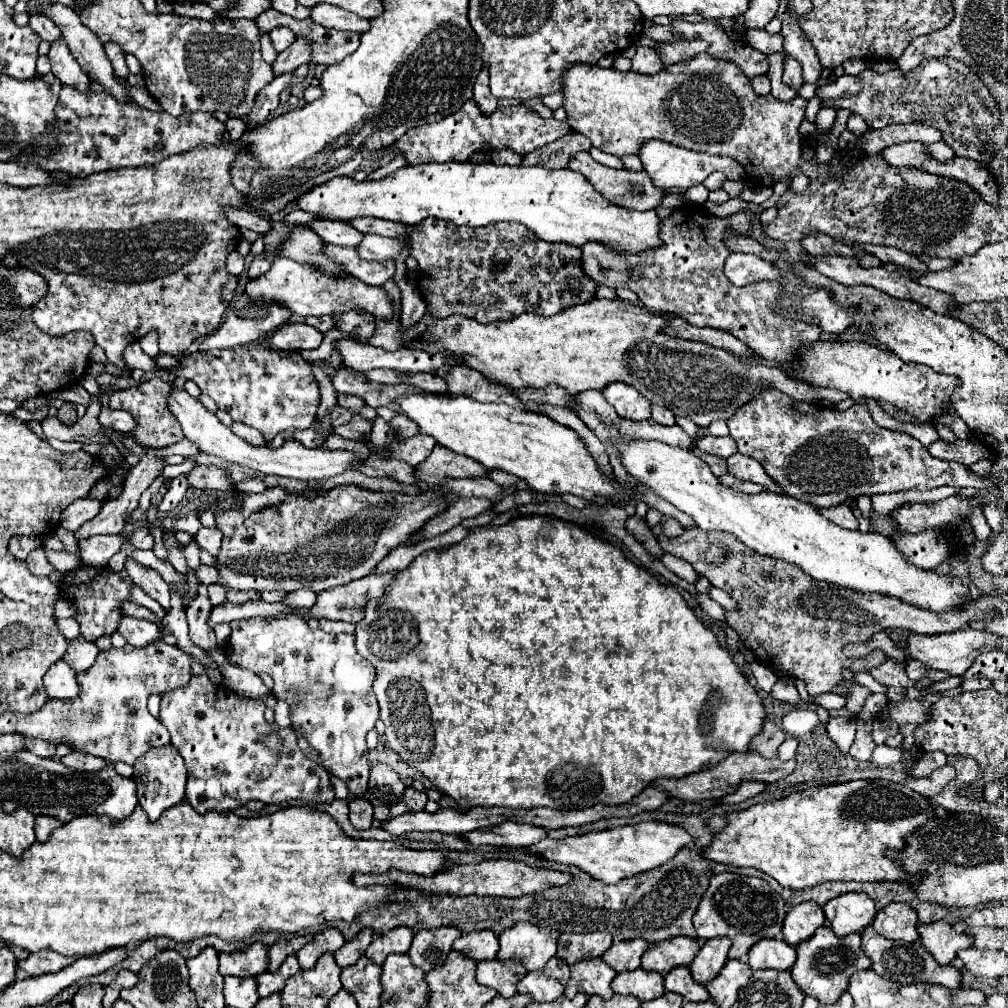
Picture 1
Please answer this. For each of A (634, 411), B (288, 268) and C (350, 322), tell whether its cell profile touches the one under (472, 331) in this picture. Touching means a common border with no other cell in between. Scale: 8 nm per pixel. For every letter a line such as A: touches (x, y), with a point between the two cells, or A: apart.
A: touches (631, 387)
B: touches (391, 303)
C: touches (373, 331)

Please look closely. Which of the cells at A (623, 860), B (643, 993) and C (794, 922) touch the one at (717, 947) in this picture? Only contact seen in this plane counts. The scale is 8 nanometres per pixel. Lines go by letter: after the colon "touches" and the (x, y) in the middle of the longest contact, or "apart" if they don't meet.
A: apart
B: apart
C: apart

